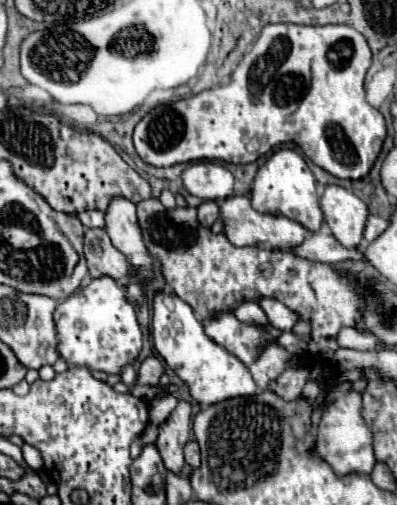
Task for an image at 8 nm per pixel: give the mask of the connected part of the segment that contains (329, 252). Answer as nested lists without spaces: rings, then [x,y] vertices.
[[[326,222],[318,232],[311,234],[301,246],[295,248],[295,254],[307,260],[313,260],[313,262],[323,262],[323,264],[363,260],[363,254],[359,250],[349,250],[335,240]]]

